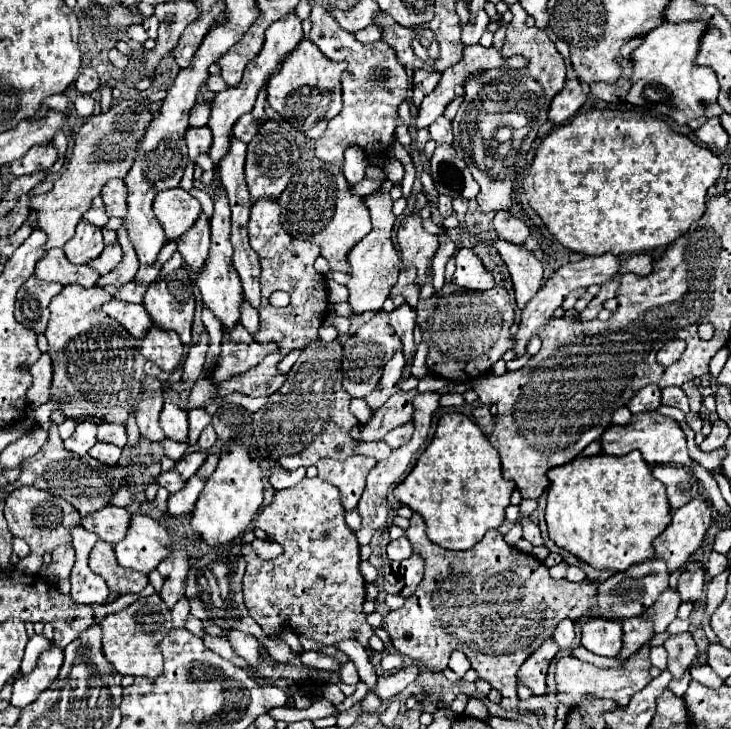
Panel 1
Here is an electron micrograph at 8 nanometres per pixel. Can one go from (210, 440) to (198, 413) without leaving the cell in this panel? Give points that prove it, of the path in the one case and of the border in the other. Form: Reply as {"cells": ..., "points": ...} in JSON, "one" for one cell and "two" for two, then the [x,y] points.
{"cells":"two","points":[[196,448],[196,443],[198,442],[201,432],[207,426],[211,425]]}

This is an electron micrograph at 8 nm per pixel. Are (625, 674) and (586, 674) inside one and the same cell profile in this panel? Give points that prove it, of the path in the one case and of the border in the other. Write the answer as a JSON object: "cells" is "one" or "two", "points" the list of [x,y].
{"cells":"one","points":[[606,677]]}

